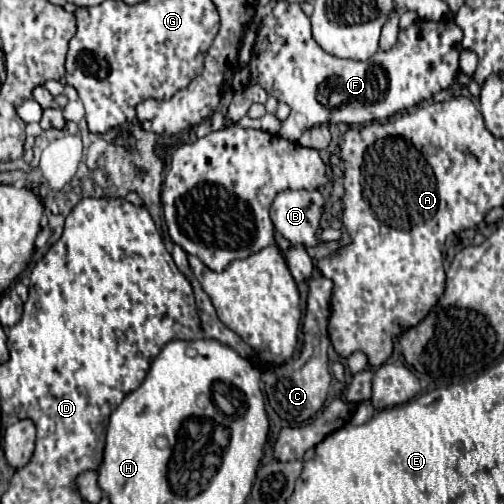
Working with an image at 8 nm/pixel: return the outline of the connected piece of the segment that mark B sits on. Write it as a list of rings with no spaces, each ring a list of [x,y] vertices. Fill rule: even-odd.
[[[282,191],[272,203],[270,217],[292,245],[316,247],[316,229],[322,217],[324,197],[320,191]]]

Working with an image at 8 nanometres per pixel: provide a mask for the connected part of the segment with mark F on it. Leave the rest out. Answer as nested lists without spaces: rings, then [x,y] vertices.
[[[278,1],[270,15],[266,15],[258,25],[258,35],[254,43],[254,59],[250,59],[250,79],[248,85],[262,85],[268,95],[274,95],[278,101],[290,105],[290,117],[282,123],[278,135],[288,141],[298,141],[300,135],[322,123],[346,123],[346,125],[364,125],[374,119],[386,119],[398,111],[412,109],[414,105],[432,99],[442,89],[448,89],[456,75],[460,73],[460,51],[462,51],[462,31],[454,21],[416,21],[412,27],[400,31],[396,45],[390,51],[378,51],[366,61],[338,59],[326,53],[312,37],[310,19],[298,3]]]

